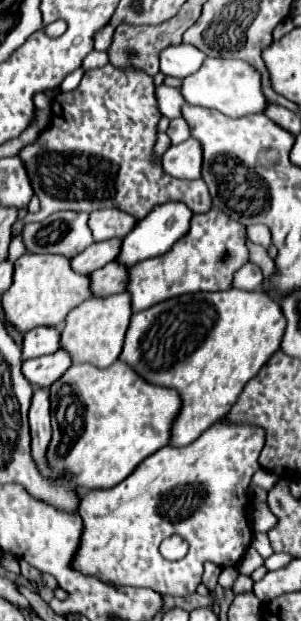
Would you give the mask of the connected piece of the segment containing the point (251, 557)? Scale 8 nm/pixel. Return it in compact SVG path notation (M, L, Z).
M249 546L247 552L245 552L245 556L243 556L243 560L241 560L241 564L237 568L239 568L241 574L253 574L259 566L263 566L263 562L265 560L261 558L261 554L253 546Z

